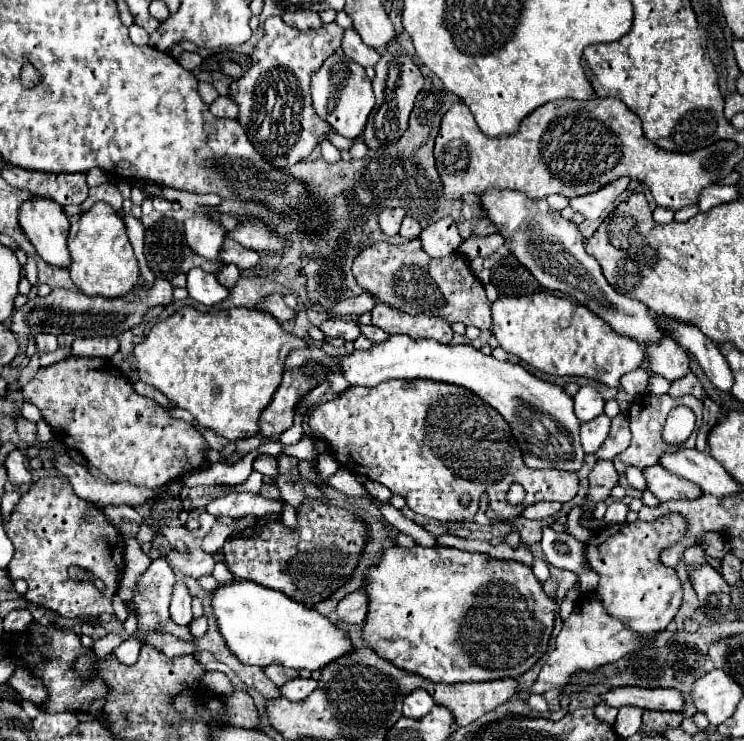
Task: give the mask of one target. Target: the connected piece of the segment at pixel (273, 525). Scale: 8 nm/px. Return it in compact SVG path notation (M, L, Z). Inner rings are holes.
M305 501L297 513L297 521L297 531L289 531L281 521L267 521L259 533L231 537L223 547L223 555L233 577L277 589L287 597L313 607L339 589L353 573L367 531L359 517L347 509L321 501Z

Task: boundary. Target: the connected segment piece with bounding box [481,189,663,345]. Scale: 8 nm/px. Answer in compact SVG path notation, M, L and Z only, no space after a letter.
M489 189L481 195L481 203L485 217L489 217L499 227L499 233L505 235L509 251L543 287L575 297L623 337L631 337L643 345L657 345L663 339L663 331L657 327L653 315L647 313L647 307L611 289L601 273L601 265L585 251L585 239L577 231L577 225L563 219L557 211L551 211L545 199L529 199L517 191Z

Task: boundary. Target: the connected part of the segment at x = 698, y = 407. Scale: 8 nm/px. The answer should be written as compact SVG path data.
M643 395L639 399L633 401L631 409L629 409L629 425L631 425L631 433L633 433L633 439L631 439L631 445L619 453L615 459L613 459L613 465L617 469L617 473L625 473L625 469L629 465L635 465L637 469L641 467L649 467L649 465L655 465L659 463L659 455L663 455L663 451L671 451L671 445L663 441L663 425L665 425L665 419L669 415L671 409L679 407L679 405L685 405L689 409L693 409L695 417L697 417L697 427L693 429L691 437L683 443L683 447L695 447L695 437L697 437L697 429L701 425L701 411L703 411L703 401L697 399L697 397L691 397L691 395L683 395L683 397L669 397L669 395L661 395L661 397L651 397L651 395Z

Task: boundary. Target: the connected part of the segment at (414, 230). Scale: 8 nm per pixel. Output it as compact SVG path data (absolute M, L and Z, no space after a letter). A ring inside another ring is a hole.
M407 215L407 217L403 219L403 225L401 225L399 235L401 235L403 239L417 239L419 233L421 233L421 225L419 225L419 221L413 219L411 215Z

